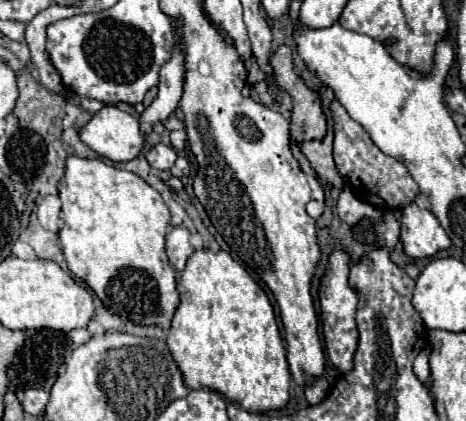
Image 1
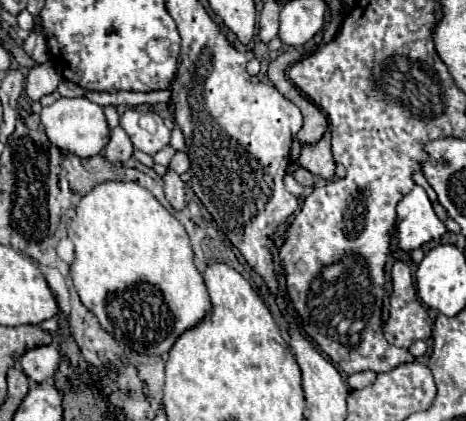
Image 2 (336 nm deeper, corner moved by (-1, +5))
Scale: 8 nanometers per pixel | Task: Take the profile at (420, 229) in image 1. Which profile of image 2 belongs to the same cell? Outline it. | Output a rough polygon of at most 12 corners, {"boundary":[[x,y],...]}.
{"boundary":[[424,188],[398,204],[400,248],[412,252],[446,234]]}

